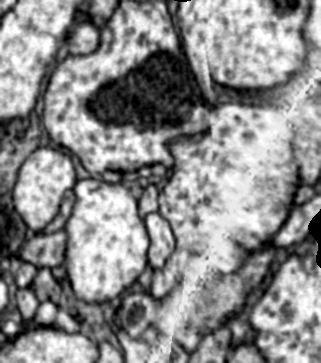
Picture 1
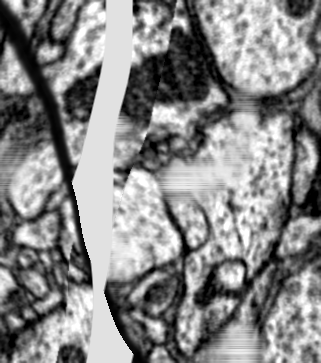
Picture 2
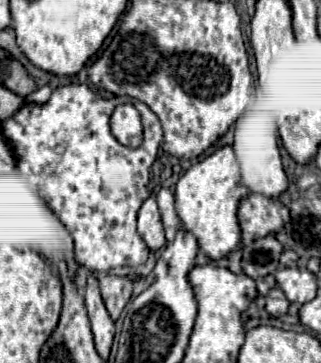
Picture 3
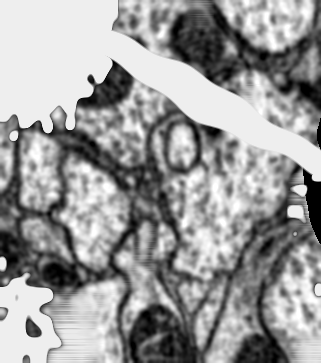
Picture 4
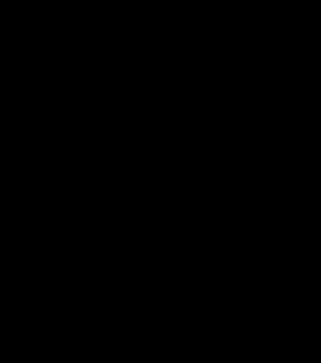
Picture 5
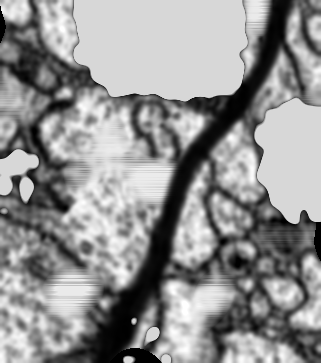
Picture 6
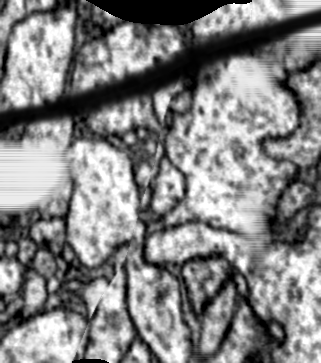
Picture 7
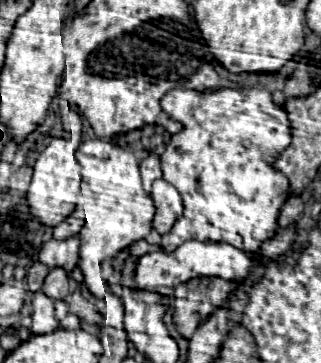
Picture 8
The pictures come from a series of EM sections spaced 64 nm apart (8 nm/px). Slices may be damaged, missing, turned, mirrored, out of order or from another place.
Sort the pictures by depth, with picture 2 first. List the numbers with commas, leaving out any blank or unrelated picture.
2, 1, 8, 7, 6, 3, 4

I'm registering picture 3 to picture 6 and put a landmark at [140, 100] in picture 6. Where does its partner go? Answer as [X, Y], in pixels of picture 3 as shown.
[116, 102]

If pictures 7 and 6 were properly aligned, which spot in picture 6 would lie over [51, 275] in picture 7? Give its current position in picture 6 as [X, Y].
[241, 288]

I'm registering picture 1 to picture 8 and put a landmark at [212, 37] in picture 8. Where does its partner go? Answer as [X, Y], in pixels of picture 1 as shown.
[201, 67]

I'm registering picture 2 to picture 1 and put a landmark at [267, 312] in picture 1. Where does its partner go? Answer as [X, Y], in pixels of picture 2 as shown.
[266, 325]

